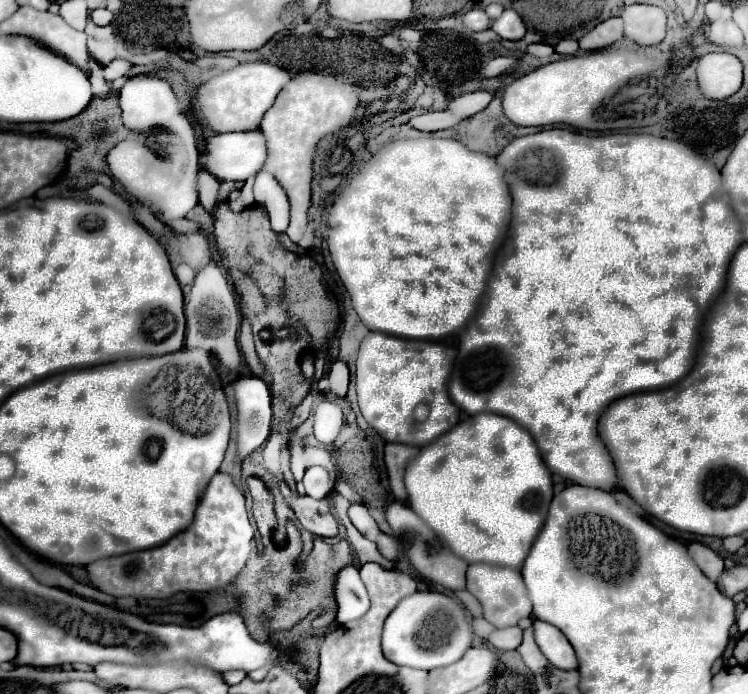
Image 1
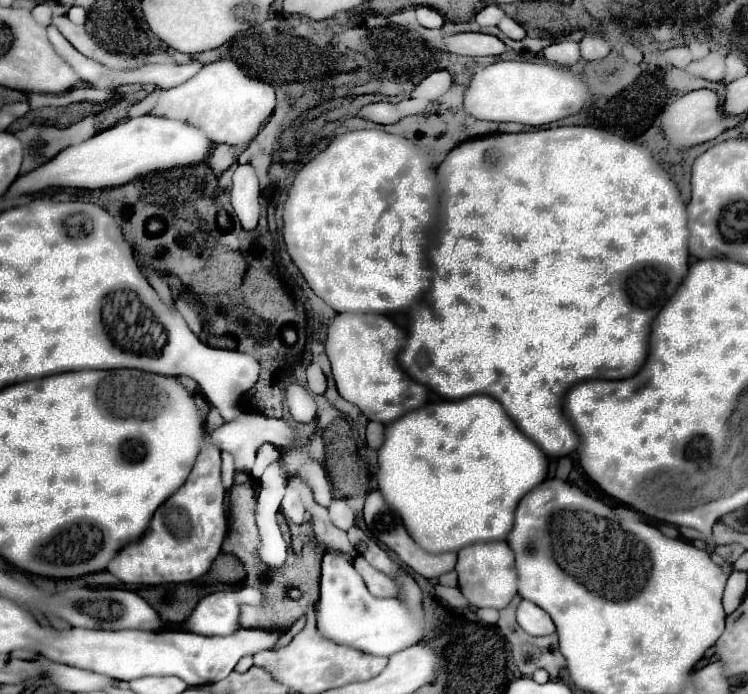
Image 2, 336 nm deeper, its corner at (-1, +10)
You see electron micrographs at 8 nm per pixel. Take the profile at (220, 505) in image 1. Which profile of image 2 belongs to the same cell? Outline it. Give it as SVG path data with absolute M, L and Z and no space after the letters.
M205 446L199 454L191 476L165 504L159 506L151 520L151 532L127 544L109 564L107 570L123 584L169 584L191 582L207 574L217 558L227 534L227 500L221 482L221 452Z

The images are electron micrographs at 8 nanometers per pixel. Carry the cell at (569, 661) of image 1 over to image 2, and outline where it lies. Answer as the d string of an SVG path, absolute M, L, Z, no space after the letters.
M521 600L519 608L517 608L517 622L531 636L555 634L553 620L545 614L545 610L541 610L537 604L533 604L529 600Z

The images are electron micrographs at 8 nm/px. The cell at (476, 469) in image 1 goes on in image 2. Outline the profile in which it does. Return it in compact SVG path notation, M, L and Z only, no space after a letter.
M477 394L463 400L431 402L425 408L413 410L399 420L385 426L385 442L379 448L377 484L385 502L397 510L405 528L415 542L433 554L459 548L433 548L433 546L469 546L477 542L505 540L511 532L515 506L523 494L531 492L547 478L547 456L527 438L499 402L491 396Z

